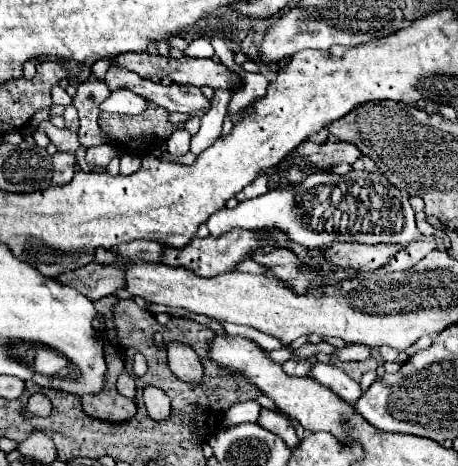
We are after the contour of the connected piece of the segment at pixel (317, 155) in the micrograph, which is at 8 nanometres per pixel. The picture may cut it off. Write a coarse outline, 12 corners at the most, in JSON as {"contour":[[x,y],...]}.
{"contour":[[307,141],[291,152],[303,155],[317,171],[361,157],[355,145]]}

